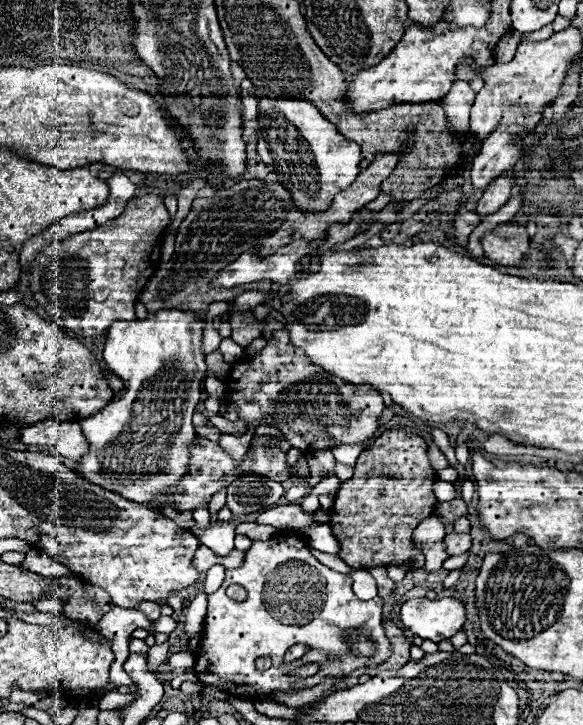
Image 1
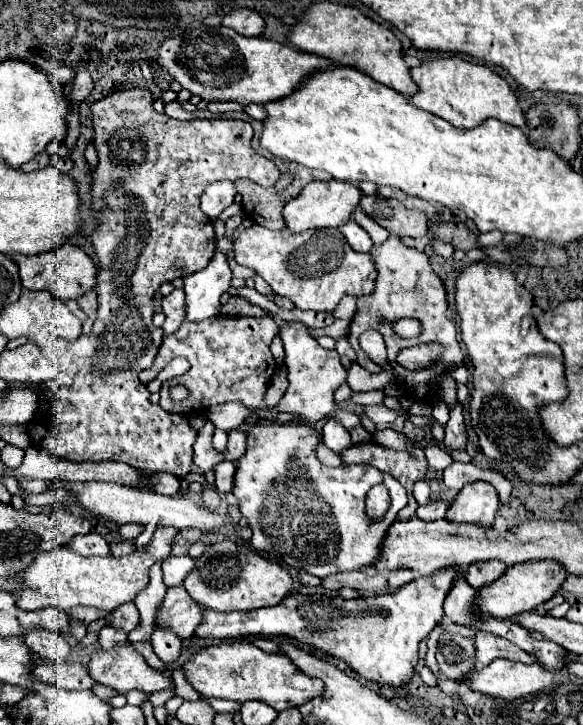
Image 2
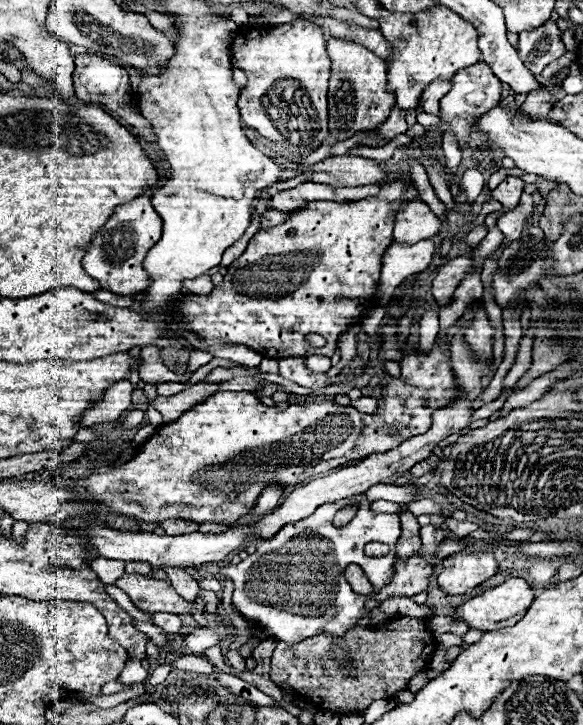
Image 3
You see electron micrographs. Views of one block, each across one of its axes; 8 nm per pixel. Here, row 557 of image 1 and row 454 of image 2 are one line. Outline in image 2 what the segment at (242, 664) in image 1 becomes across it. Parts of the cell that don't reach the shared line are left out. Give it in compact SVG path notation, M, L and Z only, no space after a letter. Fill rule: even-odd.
M264 424L254 426L248 432L246 454L238 460L238 470L234 476L234 496L240 502L240 512L246 516L248 526L252 528L250 544L258 552L274 552L284 564L306 570L318 578L326 578L336 572L344 570L362 570L370 568L380 560L382 544L388 534L388 528L394 524L398 510L408 504L406 490L400 486L396 478L376 470L374 466L366 464L352 464L352 466L338 466L330 468L324 466L314 456L314 446L320 442L320 434L306 424ZM384 482L390 490L390 508L382 520L370 524L368 516L364 514L364 500L368 490L374 484Z

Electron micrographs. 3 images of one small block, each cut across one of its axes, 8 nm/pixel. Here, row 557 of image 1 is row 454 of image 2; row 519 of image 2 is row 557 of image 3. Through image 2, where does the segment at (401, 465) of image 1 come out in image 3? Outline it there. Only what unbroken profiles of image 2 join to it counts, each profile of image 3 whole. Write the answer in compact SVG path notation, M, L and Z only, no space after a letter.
M400 512L400 520L402 520L402 536L396 544L396 552L398 558L406 560L420 550L420 534L418 534L420 524L416 522L416 516L412 512Z

